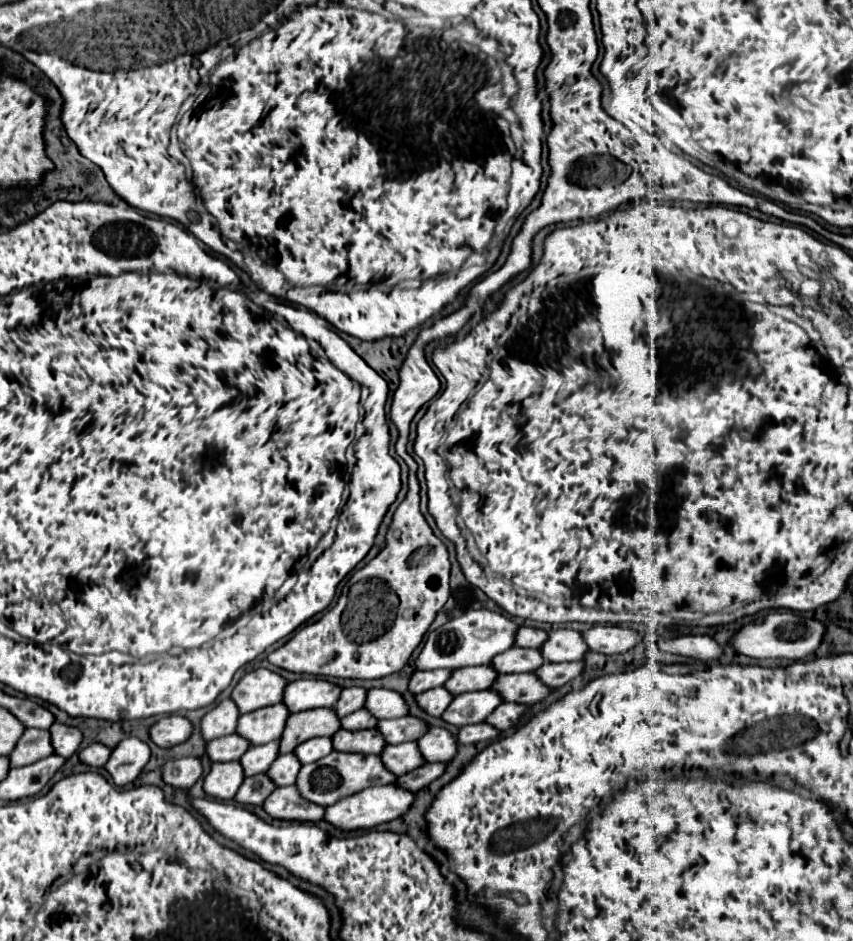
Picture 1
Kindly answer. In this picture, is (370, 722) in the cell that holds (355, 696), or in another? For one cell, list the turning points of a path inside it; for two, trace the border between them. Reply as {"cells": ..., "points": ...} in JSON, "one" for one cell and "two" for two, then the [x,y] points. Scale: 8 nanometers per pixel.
{"cells":"two","points":[[341,718],[346,717],[346,715],[350,715],[350,713],[354,713],[354,711],[359,711],[364,708]]}

